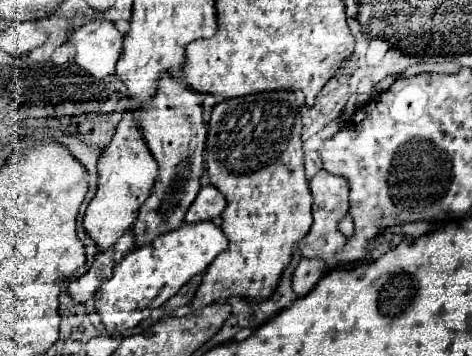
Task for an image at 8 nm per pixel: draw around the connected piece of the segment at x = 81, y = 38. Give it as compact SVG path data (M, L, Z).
M86 21L68 31L68 43L74 45L74 61L96 79L104 79L116 71L122 47L122 33L112 21Z

